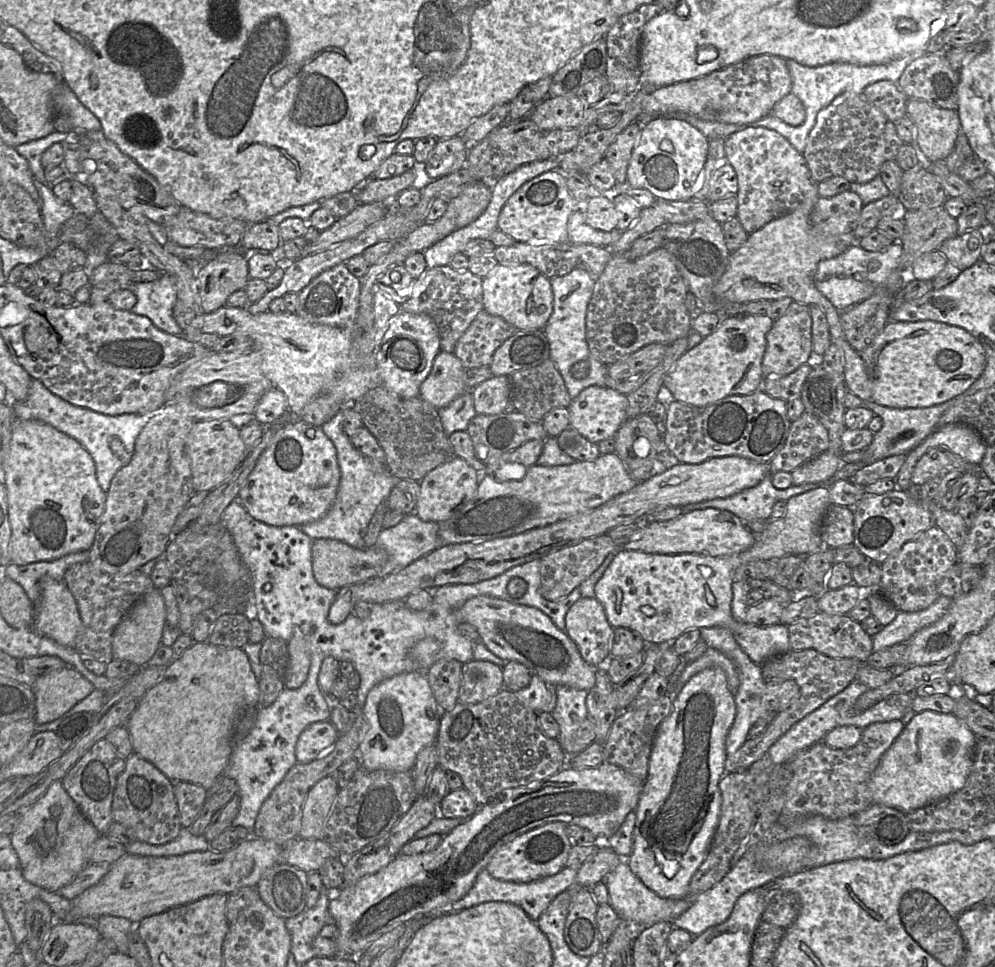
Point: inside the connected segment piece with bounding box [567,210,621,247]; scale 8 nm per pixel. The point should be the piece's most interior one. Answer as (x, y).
(579, 232)

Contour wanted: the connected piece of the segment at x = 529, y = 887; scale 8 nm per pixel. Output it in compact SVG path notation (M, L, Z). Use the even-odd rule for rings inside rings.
M564 867L554 875L546 876L528 883L517 883L498 880L492 877L486 869L483 869L477 875L475 883L468 893L463 898L453 903L451 908L453 911L461 911L485 902L508 902L521 907L529 918L536 922L558 894L575 884L577 870L578 869L572 867Z

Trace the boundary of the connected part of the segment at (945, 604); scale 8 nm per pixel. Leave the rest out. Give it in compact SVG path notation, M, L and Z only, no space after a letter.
M939 595L937 600L926 609L917 612L898 611L895 619L872 636L873 651L907 642L922 628L936 623L947 611L952 599Z

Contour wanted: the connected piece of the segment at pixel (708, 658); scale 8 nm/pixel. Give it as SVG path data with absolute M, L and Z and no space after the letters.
M708 648L700 658L692 663L688 663L674 684L674 694L679 692L691 677L710 667L719 667L725 672L728 688L735 695L734 666L727 656L714 648Z

